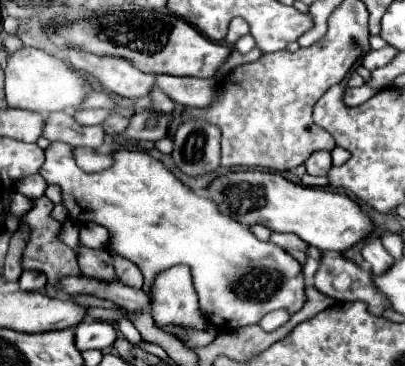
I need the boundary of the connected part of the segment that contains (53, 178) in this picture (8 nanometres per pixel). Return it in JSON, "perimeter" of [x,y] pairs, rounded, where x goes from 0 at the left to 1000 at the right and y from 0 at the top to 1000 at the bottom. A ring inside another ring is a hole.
{"perimeter":[[[126,388],[121,404],[111,410],[111,432],[116,432],[116,437],[111,437],[106,459],[96,464],[96,475],[111,486],[111,497],[116,497],[121,508],[136,503],[136,508],[151,514],[156,563],[165,568],[170,596],[175,596],[180,607],[190,607],[190,612],[235,607],[235,612],[259,617],[259,623],[269,628],[269,672],[284,683],[289,699],[314,705],[314,710],[323,710],[328,721],[343,727],[343,738],[348,738],[348,749],[353,749],[353,765],[358,765],[358,776],[353,776],[353,792],[358,792],[358,798],[373,792],[373,776],[378,776],[378,765],[383,765],[383,754],[388,754],[393,743],[402,743],[402,738],[412,738],[412,732],[422,732],[422,727],[432,727],[432,721],[442,721],[442,716],[452,716],[452,721],[467,721],[467,727],[472,727],[477,781],[481,781],[481,792],[486,792],[486,803],[491,803],[496,852],[511,863],[511,874],[516,874],[521,885],[536,885],[536,891],[546,891],[546,896],[600,896],[600,891],[640,885],[640,874],[644,874],[659,852],[674,852],[674,847],[684,847],[684,842],[699,842],[699,847],[709,847],[714,858],[723,858],[728,847],[738,847],[738,842],[748,836],[748,825],[753,825],[753,803],[748,803],[748,787],[753,787],[753,776],[748,776],[748,743],[743,743],[738,716],[733,716],[719,694],[709,694],[699,678],[679,672],[674,661],[644,661],[644,656],[635,656],[635,650],[625,645],[625,634],[620,634],[610,617],[590,612],[585,601],[570,601],[565,590],[541,585],[536,568],[531,568],[531,557],[526,557],[521,546],[511,546],[511,541],[501,541],[501,536],[486,536],[472,514],[462,514],[447,492],[437,492],[437,486],[432,486],[393,437],[373,432],[363,415],[353,415],[353,410],[314,410],[314,404],[299,404],[299,410],[274,415],[274,426],[279,426],[279,437],[284,437],[274,459],[249,464],[249,470],[240,470],[240,475],[220,475],[220,470],[205,470],[205,464],[190,454],[185,421],[180,421],[180,404],[175,404],[175,399],[156,393],[156,388]]]}

